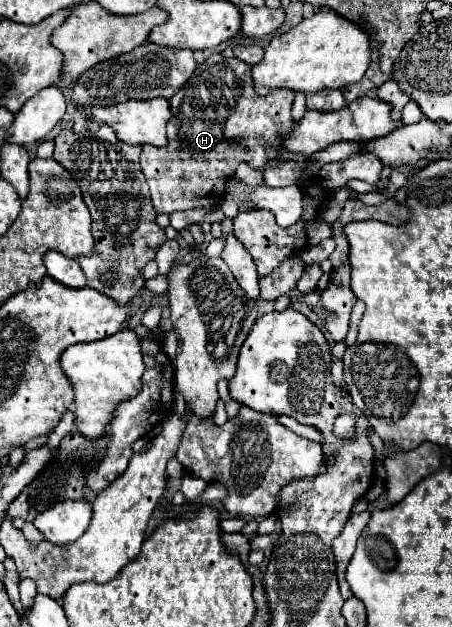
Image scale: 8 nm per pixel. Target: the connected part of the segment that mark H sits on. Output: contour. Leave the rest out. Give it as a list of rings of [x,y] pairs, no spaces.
[[[212,54],[206,62],[198,64],[198,68],[194,70],[192,78],[170,98],[170,106],[172,106],[172,118],[168,122],[168,146],[166,148],[156,148],[156,146],[144,146],[142,148],[142,158],[140,158],[140,164],[142,164],[142,170],[146,174],[146,180],[148,180],[148,186],[150,186],[150,194],[152,194],[152,204],[156,206],[156,212],[162,214],[172,214],[176,210],[190,210],[190,208],[196,208],[196,206],[216,206],[220,200],[222,200],[222,194],[224,194],[224,188],[222,188],[222,182],[232,176],[236,172],[236,164],[240,162],[248,162],[252,164],[254,168],[264,168],[264,164],[268,160],[276,160],[280,158],[278,156],[278,150],[280,150],[280,134],[282,132],[290,132],[292,128],[292,102],[294,102],[294,92],[292,90],[286,90],[286,88],[278,88],[278,90],[270,90],[266,96],[260,96],[254,88],[254,80],[252,80],[252,66],[248,62],[242,62],[240,58],[226,58],[222,54]]]

